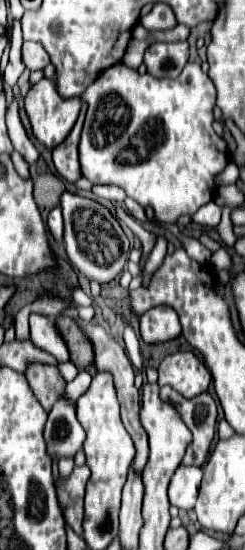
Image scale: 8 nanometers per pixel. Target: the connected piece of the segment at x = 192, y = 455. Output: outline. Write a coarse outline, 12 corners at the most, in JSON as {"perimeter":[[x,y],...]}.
{"perimeter":[[171,386],[159,394],[193,432],[183,464],[203,466],[217,422],[207,392],[187,400]]}

